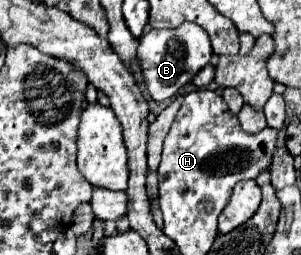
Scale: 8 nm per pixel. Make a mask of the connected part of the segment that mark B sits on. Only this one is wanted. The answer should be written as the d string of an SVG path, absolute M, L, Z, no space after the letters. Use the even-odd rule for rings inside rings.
M182 24L176 30L152 30L140 38L138 46L138 60L142 68L142 76L146 88L156 102L170 100L178 96L180 88L184 88L206 64L210 64L212 46L208 34L198 24ZM170 42L176 42L176 48L170 48Z

